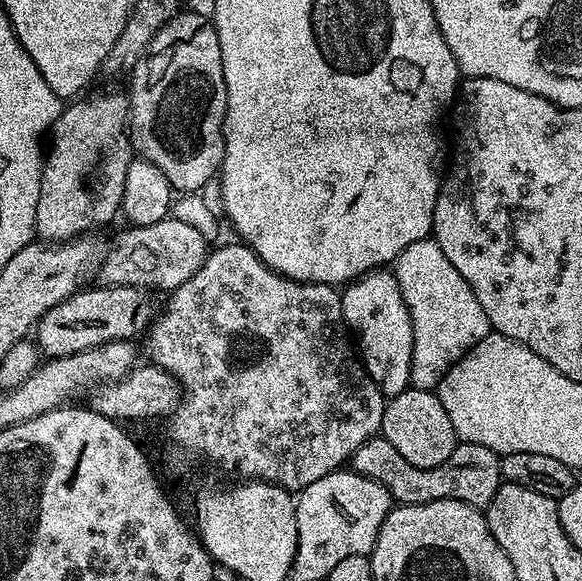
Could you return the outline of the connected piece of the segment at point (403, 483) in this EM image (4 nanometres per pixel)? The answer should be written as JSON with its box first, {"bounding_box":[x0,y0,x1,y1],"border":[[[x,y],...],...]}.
{"bounding_box":[349,436,503,508],"border":[[[376,436],[357,448],[349,466],[356,474],[377,480],[377,484],[384,486],[396,503],[405,506],[429,504],[433,500],[461,500],[470,506],[486,508],[503,482],[499,460],[500,455],[481,444],[459,442],[445,464],[437,464],[437,468],[417,468],[409,464],[409,460],[405,460],[405,456],[401,456],[387,438]]]}

